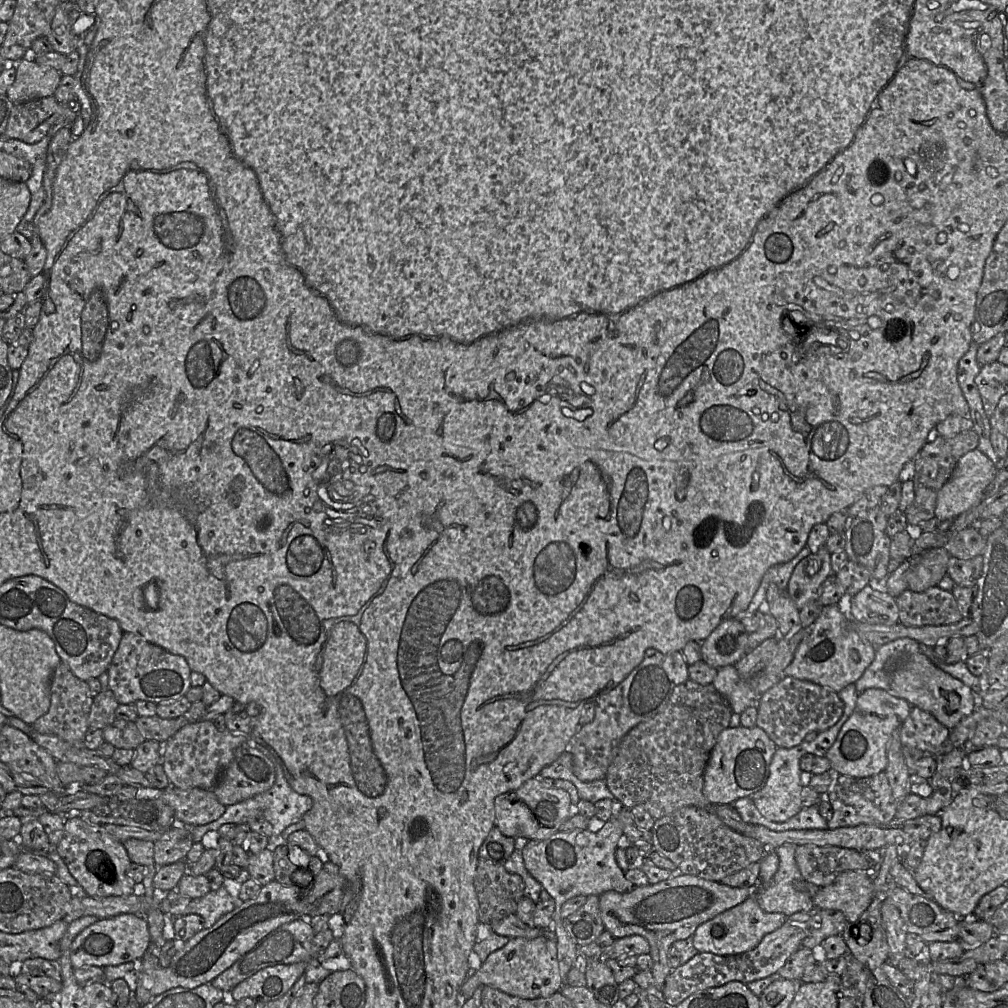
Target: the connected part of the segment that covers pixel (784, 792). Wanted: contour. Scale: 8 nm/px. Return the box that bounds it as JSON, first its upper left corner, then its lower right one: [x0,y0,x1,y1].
[751,683,859,822]

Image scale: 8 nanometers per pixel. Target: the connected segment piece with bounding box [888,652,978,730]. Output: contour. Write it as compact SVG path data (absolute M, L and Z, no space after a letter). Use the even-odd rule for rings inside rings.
M922 652L904 658L892 675L888 692L907 700L913 707L929 712L950 730L971 714L978 703L977 695L969 686L940 669Z

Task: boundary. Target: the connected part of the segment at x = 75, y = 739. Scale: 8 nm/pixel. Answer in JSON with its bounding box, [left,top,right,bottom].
[31,662,94,748]

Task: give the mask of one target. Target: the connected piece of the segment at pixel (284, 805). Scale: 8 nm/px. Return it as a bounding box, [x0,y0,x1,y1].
[185,764,313,852]

